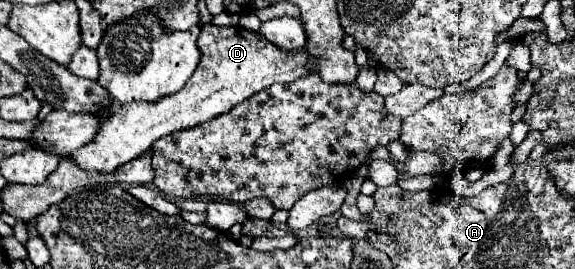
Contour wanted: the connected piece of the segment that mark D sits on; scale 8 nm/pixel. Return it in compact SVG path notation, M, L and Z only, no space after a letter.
M207 23L201 27L199 49L201 61L183 89L171 93L169 97L163 97L161 101L155 101L153 105L129 103L115 107L97 133L95 141L77 149L71 159L79 167L89 171L113 171L119 165L139 157L141 153L147 153L153 141L169 133L195 127L221 113L227 113L237 103L249 99L251 95L273 83L291 83L307 75L305 65L309 55L305 49L297 53L283 53L275 45L265 41L265 37L261 37L259 33L247 31L243 27L219 27Z

